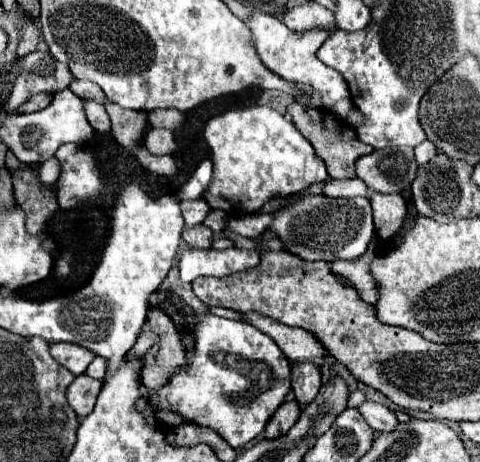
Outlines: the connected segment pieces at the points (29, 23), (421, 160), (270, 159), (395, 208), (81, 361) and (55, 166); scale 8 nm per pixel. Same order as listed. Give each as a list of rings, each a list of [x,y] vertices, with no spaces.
[[[20,6],[12,12],[18,16],[18,26],[16,28],[18,28],[18,38],[20,38],[18,48],[16,48],[16,58],[24,58],[38,48],[40,28],[38,28],[36,20],[26,10],[22,10]]]
[[[424,140],[420,146],[414,148],[414,152],[416,152],[416,160],[418,160],[418,164],[426,164],[426,162],[432,160],[432,156],[436,154],[434,144],[430,144],[430,140]]]
[[[270,106],[238,108],[214,116],[204,126],[204,138],[212,150],[212,164],[214,164],[214,178],[208,190],[204,192],[204,200],[212,208],[220,208],[222,200],[228,200],[230,204],[236,204],[246,212],[256,212],[270,200],[270,196],[286,196],[300,192],[316,182],[322,182],[324,176],[328,176],[324,162],[316,156],[308,140],[298,132],[298,128],[288,118],[284,118]]]
[[[374,192],[370,202],[372,202],[372,210],[374,210],[374,226],[376,226],[378,238],[380,240],[392,238],[400,230],[404,218],[406,218],[404,198],[400,194]]]
[[[70,342],[50,344],[50,354],[58,364],[68,368],[76,376],[84,374],[88,364],[94,360],[94,352],[90,352],[88,348],[82,348],[78,344],[70,344]]]
[[[48,159],[39,166],[39,180],[42,183],[56,182],[58,180],[61,168],[57,159]]]

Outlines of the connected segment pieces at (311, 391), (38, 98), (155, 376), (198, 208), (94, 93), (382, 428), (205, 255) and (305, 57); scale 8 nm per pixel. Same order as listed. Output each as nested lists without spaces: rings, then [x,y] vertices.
[[[314,362],[292,366],[292,390],[296,394],[300,408],[304,408],[308,402],[314,400],[320,384],[322,384],[322,374]]]
[[[42,92],[32,96],[27,102],[21,105],[16,111],[15,114],[21,113],[32,113],[35,111],[42,110],[46,108],[52,101],[53,94],[48,92]]]
[[[150,308],[146,316],[144,332],[154,332],[158,338],[152,348],[142,356],[142,384],[146,388],[160,388],[166,376],[186,362],[184,346],[178,338],[176,326],[172,320],[158,308]]]
[[[198,198],[198,200],[184,200],[184,202],[180,202],[180,210],[182,210],[182,216],[184,216],[186,226],[196,226],[196,224],[204,222],[206,214],[210,212],[208,204],[206,204],[202,198]]]
[[[72,80],[68,88],[70,88],[76,96],[80,96],[80,98],[92,98],[92,100],[96,100],[96,102],[100,102],[100,104],[104,104],[104,100],[106,100],[104,92],[102,92],[94,82],[88,82],[88,80]]]
[[[364,400],[360,406],[358,406],[358,412],[364,416],[364,420],[378,432],[388,432],[392,428],[396,428],[398,420],[394,416],[392,410],[388,410],[386,406],[382,404],[376,404],[376,402],[368,402]]]
[[[236,246],[226,250],[186,250],[180,254],[180,278],[192,282],[198,276],[228,276],[248,270],[260,262],[256,250],[240,250]]]
[[[252,12],[248,20],[244,20],[244,24],[250,28],[250,42],[254,42],[254,48],[262,60],[262,64],[282,76],[284,80],[290,80],[290,82],[304,82],[308,86],[312,86],[314,90],[318,90],[322,94],[322,102],[324,106],[332,106],[336,100],[342,100],[342,98],[348,98],[350,92],[348,92],[348,84],[346,80],[342,78],[340,72],[336,72],[334,68],[322,64],[316,56],[318,48],[322,46],[322,42],[328,38],[326,32],[304,32],[304,34],[298,34],[298,32],[290,32],[286,28],[286,24],[282,24],[280,18],[274,18],[274,16],[266,16],[266,14],[260,14],[260,12]]]

